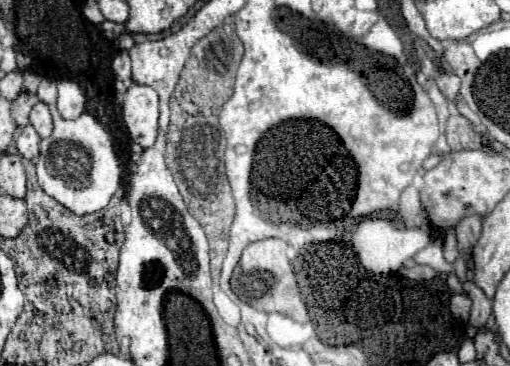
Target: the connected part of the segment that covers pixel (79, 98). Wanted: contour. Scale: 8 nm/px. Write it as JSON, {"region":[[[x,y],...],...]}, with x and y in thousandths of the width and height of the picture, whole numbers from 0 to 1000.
{"region":[[[116,219],[112,240],[116,240],[112,301],[116,301],[120,322],[131,322],[131,328],[155,322],[155,311],[167,306],[167,262],[163,262],[155,230],[143,219]]]}

